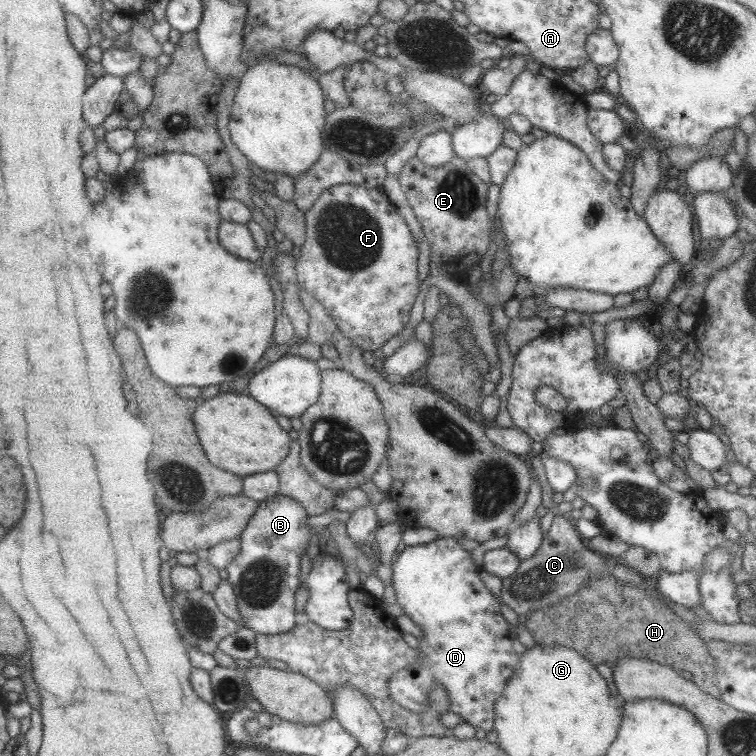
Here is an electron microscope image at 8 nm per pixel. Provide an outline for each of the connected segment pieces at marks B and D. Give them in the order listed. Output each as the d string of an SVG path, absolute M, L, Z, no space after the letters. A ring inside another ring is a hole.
M280 493L260 501L260 508L239 534L241 547L225 568L234 587L245 626L258 634L278 635L292 630L300 618L294 596L300 590L300 558L317 530L307 523L310 514L294 498Z
M446 536L428 543L407 546L393 564L392 579L397 604L420 627L424 636L419 638L418 651L422 658L393 672L387 680L387 688L389 697L402 708L410 712L424 712L429 708L427 696L439 684L449 696L449 711L487 733L494 728L496 701L506 690L510 678L515 675L515 668L520 664L521 656L526 654L527 648L518 642L517 636L507 636L510 624L504 604L500 598L492 595L480 579L482 565L476 565L471 552L463 549L458 542L459 539Z

